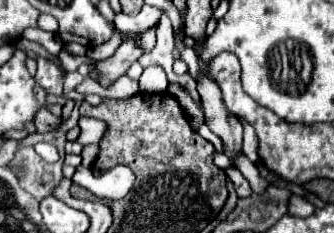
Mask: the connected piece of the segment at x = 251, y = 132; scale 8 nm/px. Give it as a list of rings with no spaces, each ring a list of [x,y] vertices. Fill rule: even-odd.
[[[240,120],[240,122],[244,129],[242,152],[253,163],[255,163],[259,159],[257,154],[258,139],[255,134],[255,130],[248,122],[244,120]]]

